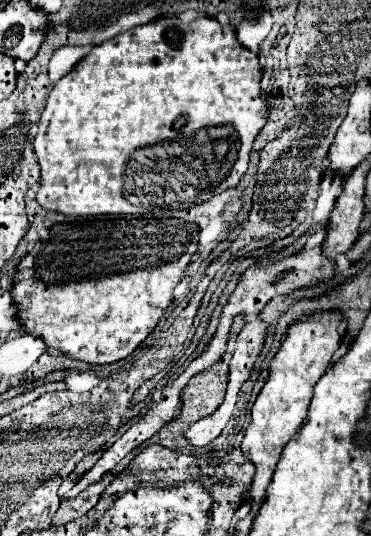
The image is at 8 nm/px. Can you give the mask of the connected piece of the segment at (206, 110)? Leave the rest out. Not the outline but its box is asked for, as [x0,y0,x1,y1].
[35,16,269,218]

